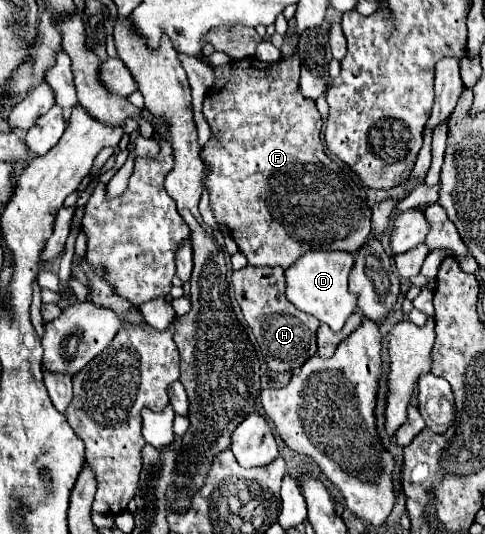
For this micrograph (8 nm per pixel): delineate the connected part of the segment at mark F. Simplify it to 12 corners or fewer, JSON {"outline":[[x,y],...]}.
{"outline":[[300,59],[214,67],[210,207],[256,267],[356,253]]}

